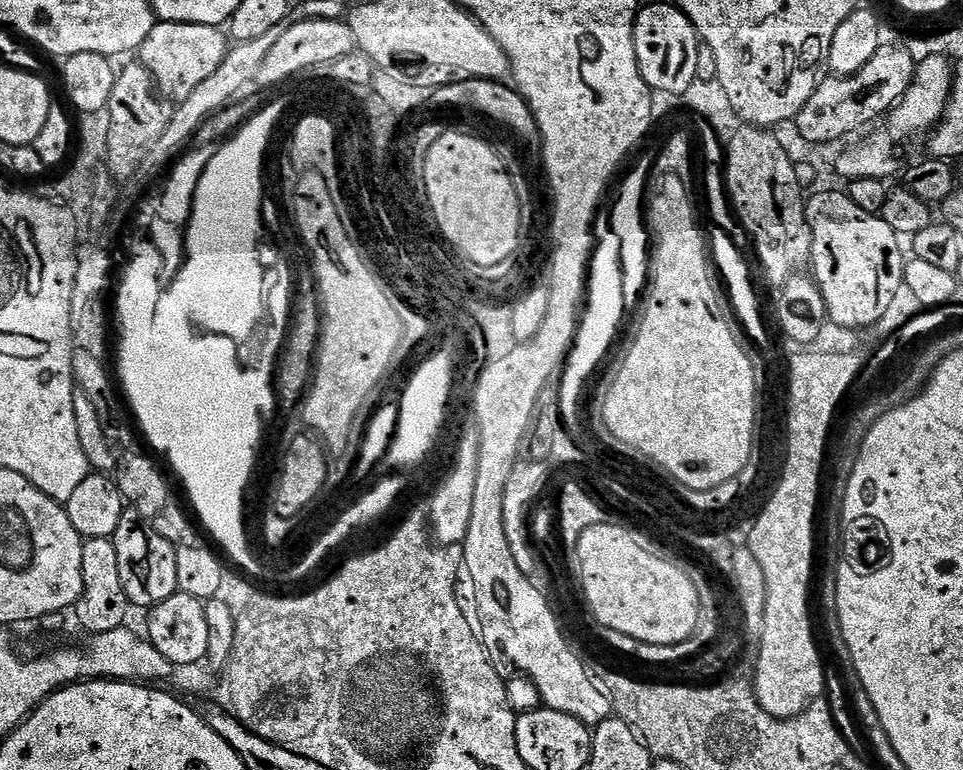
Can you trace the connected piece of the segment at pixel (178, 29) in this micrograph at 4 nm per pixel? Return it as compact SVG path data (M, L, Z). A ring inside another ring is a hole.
M158 22L150 34L140 43L139 63L153 76L156 87L176 102L193 94L195 88L210 78L223 64L230 49L227 35L219 27L210 24L165 24Z

